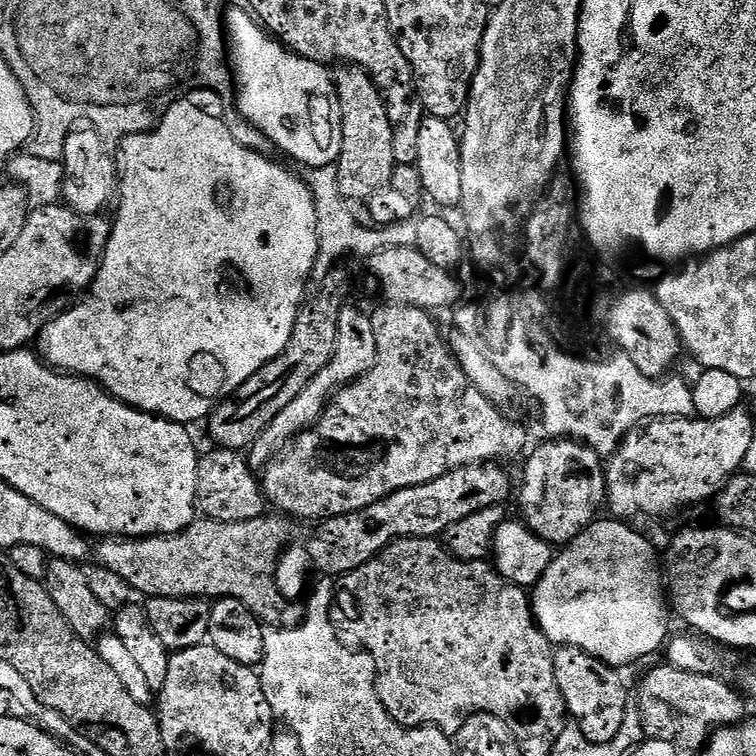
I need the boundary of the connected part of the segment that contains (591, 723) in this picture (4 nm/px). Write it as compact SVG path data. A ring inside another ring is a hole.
M557 647L554 651L554 678L558 678L558 690L562 690L564 705L568 708L569 717L581 728L582 734L592 744L610 742L619 728L622 727L622 692L630 692L629 685L620 677L621 673L610 664L603 664L598 658L586 654L577 648ZM600 708L608 710L608 718L602 714L598 716Z

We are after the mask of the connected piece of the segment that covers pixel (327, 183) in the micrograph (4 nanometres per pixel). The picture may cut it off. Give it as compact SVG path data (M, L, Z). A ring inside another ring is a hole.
M327 164L324 167L311 171L308 185L312 189L312 200L315 202L315 218L319 234L319 252L312 271L311 283L315 289L324 289L328 281L328 275L334 266L344 258L360 258L364 262L371 260L377 254L405 247L404 229L405 223L392 223L388 226L378 227L360 224L352 214L349 203L338 190L338 172L335 164Z

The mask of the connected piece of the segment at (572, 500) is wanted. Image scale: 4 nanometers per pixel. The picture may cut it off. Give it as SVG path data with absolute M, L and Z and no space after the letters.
M552 438L549 444L540 444L531 449L532 457L524 464L524 481L519 481L520 512L524 524L538 538L553 546L567 546L574 538L582 535L597 519L596 511L602 508L606 500L606 464L590 446L571 438Z

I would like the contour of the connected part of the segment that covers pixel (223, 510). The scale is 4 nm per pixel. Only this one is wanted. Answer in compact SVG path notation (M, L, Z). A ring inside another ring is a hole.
M213 447L211 451L205 456L203 453L198 460L196 503L199 511L207 519L218 522L250 522L265 515L264 489L249 461L231 448Z

